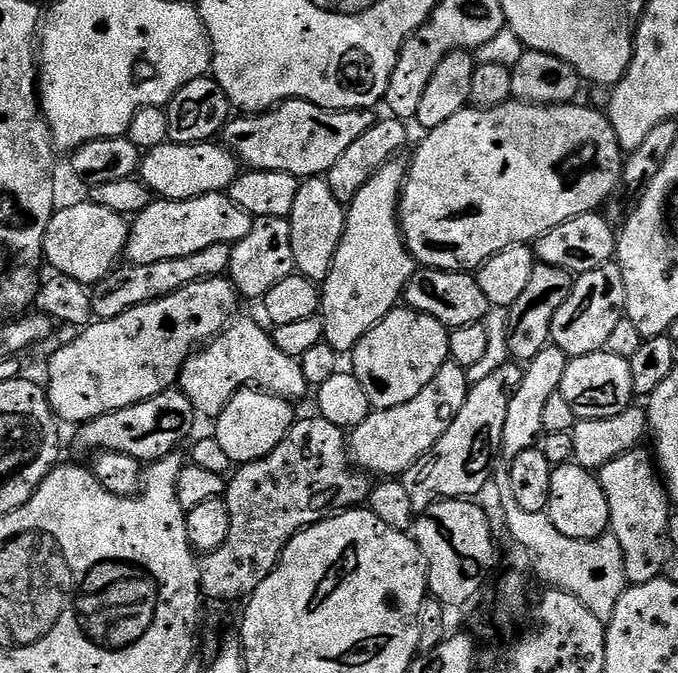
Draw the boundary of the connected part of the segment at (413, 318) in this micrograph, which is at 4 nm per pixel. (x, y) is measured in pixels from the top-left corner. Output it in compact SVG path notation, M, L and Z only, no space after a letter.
M397 306L357 342L350 353L350 368L358 382L362 382L362 390L366 390L373 409L402 406L410 402L410 398L418 398L418 394L430 386L438 370L450 359L448 333L449 329L438 322L438 318L430 318L430 314L415 312L407 306Z

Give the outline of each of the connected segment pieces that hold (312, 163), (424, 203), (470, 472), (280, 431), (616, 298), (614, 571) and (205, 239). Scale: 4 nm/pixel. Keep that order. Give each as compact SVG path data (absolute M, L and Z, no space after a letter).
M283 100L281 104L268 109L267 112L257 112L255 114L240 114L229 119L224 126L222 133L222 143L228 151L236 155L241 165L249 169L261 172L262 170L278 170L279 172L289 172L297 178L307 178L309 176L324 176L342 158L342 153L370 130L370 126L375 124L378 116L375 111L351 108L350 110L330 110L318 106L309 100Z
M509 102L493 108L469 106L454 114L454 118L442 122L442 126L431 129L425 136L428 137L417 146L416 153L412 156L412 165L409 163L406 168L404 191L400 193L400 231L404 233L404 243L407 244L417 265L426 268L475 273L494 254L515 244L531 245L540 236L545 236L547 232L554 230L554 226L562 226L562 222L578 218L578 214L597 211L609 203L608 195L620 188L622 149L618 138L603 111L595 112L592 108L583 108L580 102L571 104Z
M507 363L486 373L477 384L475 381L469 387L466 402L450 422L446 434L442 434L442 438L434 442L425 456L418 458L418 462L402 473L410 502L414 502L417 514L425 512L437 500L476 498L487 486L488 475L492 472L492 459L500 452L502 426L506 426L510 398L524 377L524 368L519 363Z
M255 387L241 388L230 398L230 402L222 410L222 414L215 417L214 435L218 446L226 450L226 455L232 460L233 465L249 464L274 450L287 436L292 425L298 419L293 401L275 395L267 390L255 392Z
M603 264L589 272L581 272L575 277L570 298L566 298L562 310L554 314L551 343L570 358L605 351L610 334L618 327L618 322L626 319L625 306L626 282L622 282L619 264Z
M510 498L505 499L504 520L508 523L513 542L528 551L533 570L542 579L552 580L548 582L554 582L555 587L574 594L583 604L615 606L622 598L624 589L629 587L622 542L618 542L612 531L604 532L593 540L566 538L566 534L550 522L547 512L522 510L522 506Z
M218 192L189 200L156 198L131 221L124 256L130 264L149 264L163 262L166 258L186 258L186 254L198 254L198 250L206 250L206 246L233 245L250 234L253 219L228 195Z

